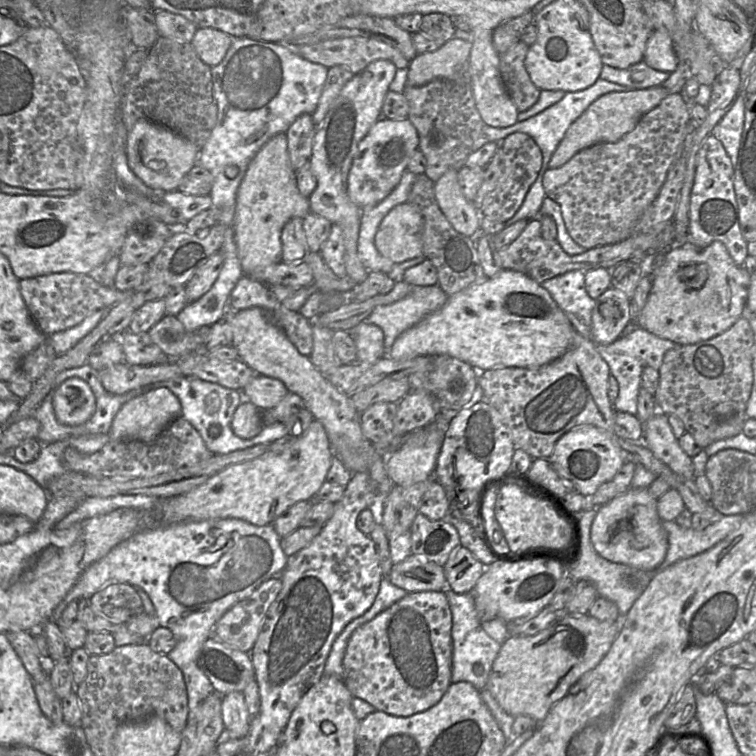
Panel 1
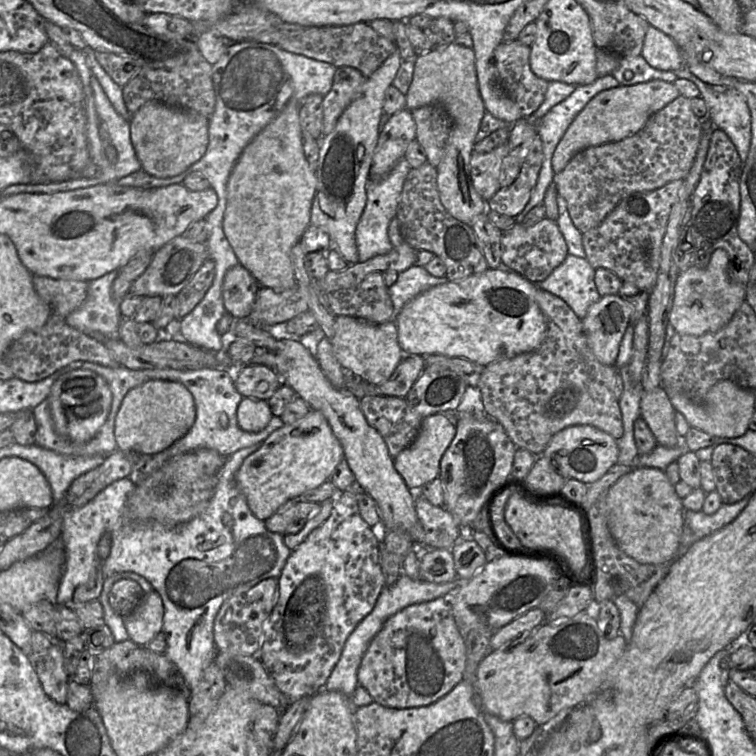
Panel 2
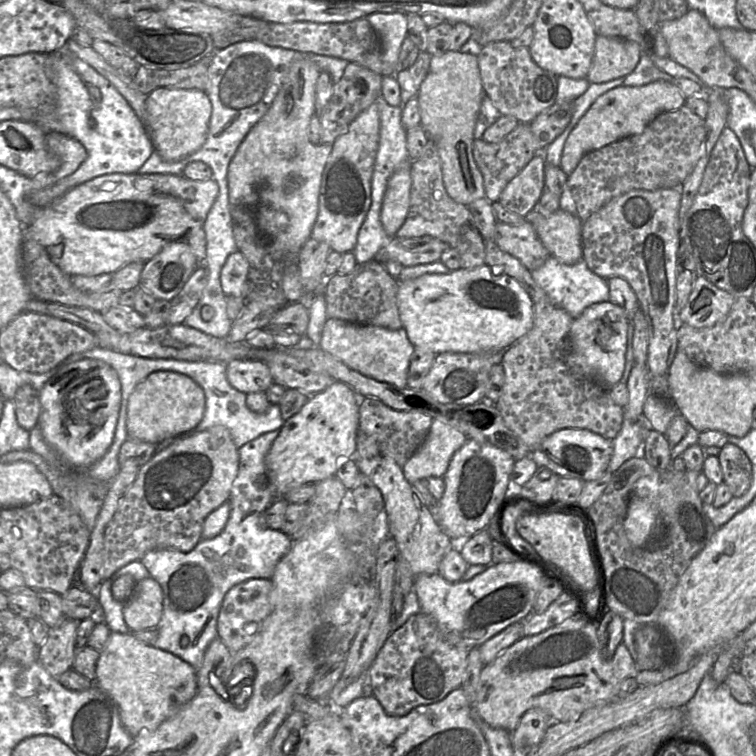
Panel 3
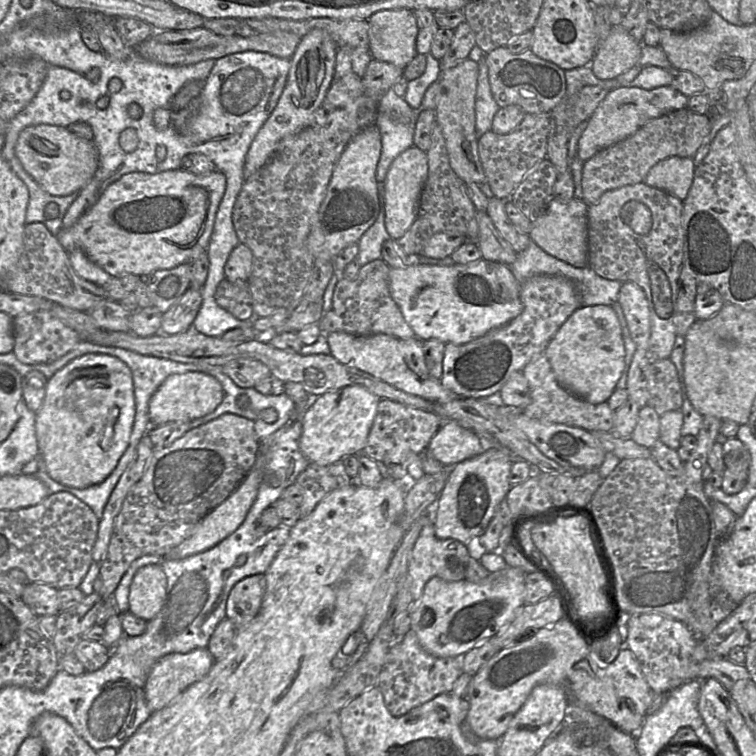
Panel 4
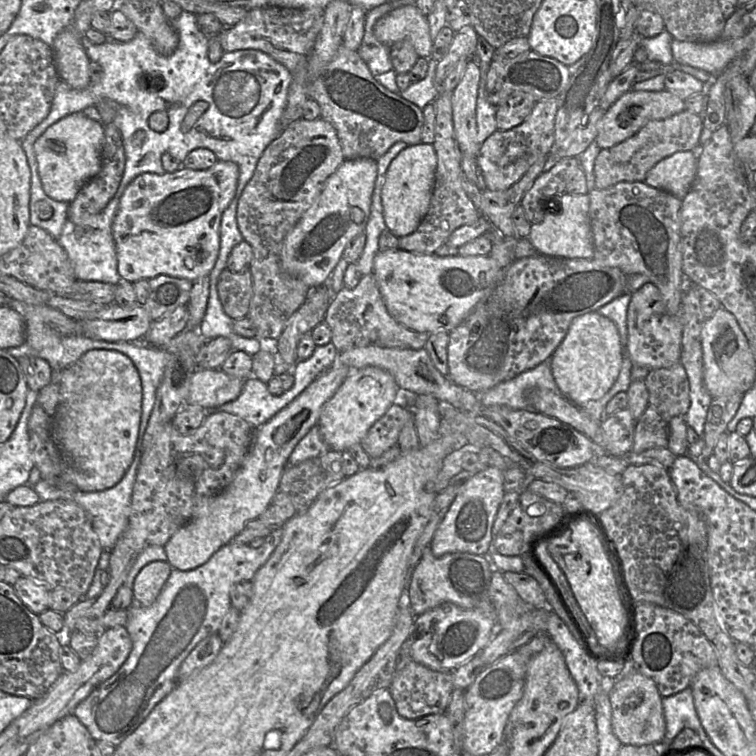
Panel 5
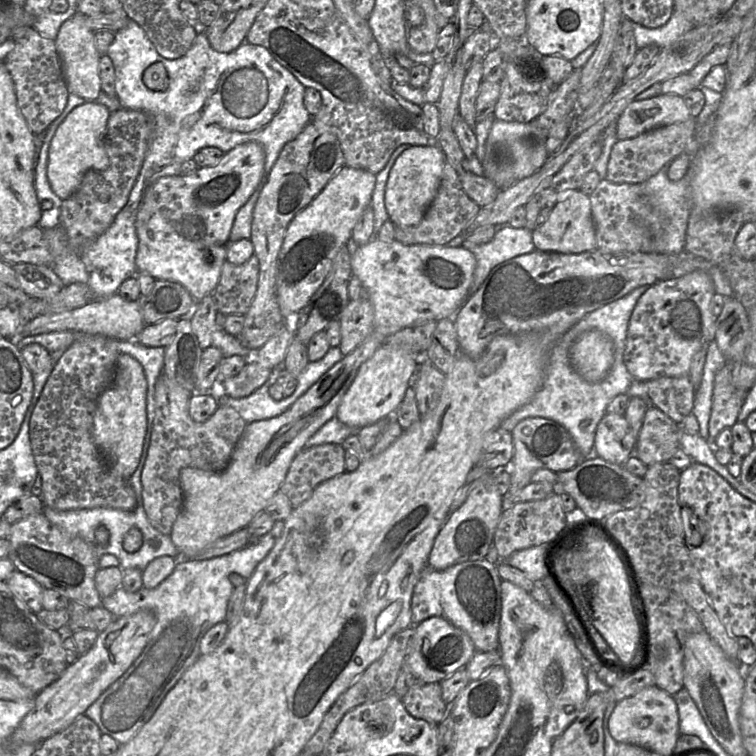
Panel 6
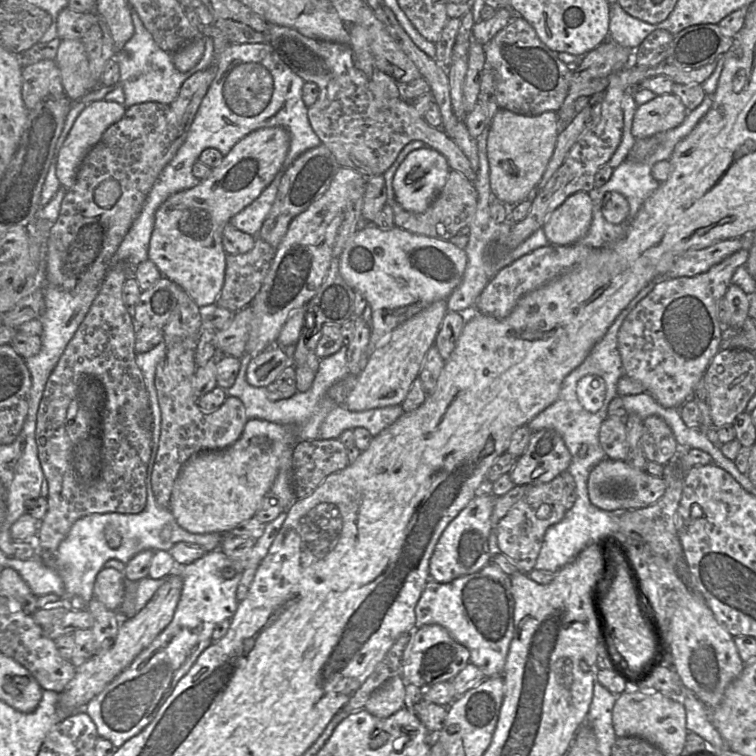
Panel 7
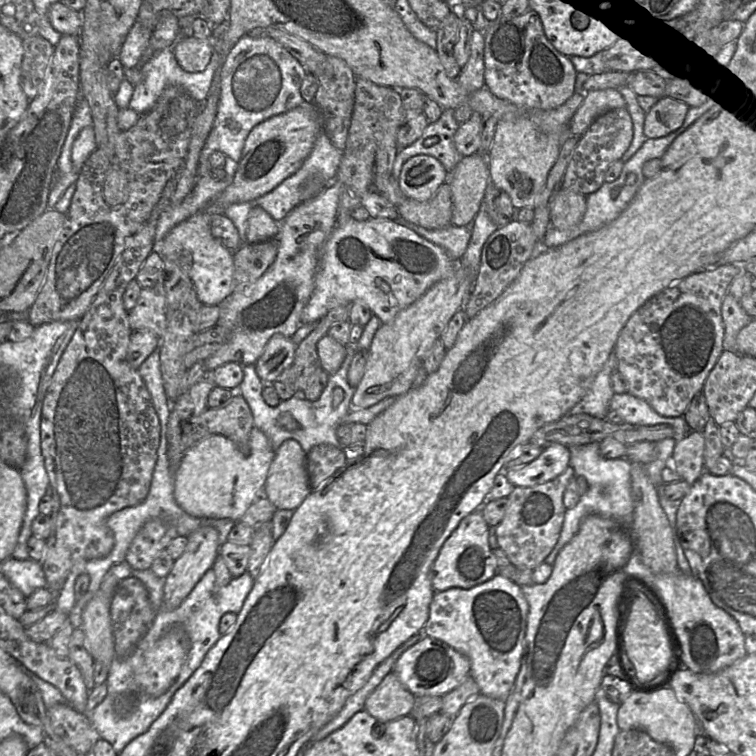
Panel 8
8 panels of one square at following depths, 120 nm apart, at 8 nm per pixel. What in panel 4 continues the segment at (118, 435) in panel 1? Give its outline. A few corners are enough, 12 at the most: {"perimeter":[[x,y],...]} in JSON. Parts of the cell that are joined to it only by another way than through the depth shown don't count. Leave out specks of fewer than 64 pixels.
{"perimeter":[[202,372],[168,376],[149,401],[150,426],[190,423],[224,396]]}

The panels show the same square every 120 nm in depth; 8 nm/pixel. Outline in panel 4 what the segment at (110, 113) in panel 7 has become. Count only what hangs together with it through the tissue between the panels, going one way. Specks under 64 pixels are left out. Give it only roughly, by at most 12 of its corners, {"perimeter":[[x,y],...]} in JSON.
{"perimeter":[[24,128],[15,154],[49,194],[79,193],[98,168],[93,140]]}

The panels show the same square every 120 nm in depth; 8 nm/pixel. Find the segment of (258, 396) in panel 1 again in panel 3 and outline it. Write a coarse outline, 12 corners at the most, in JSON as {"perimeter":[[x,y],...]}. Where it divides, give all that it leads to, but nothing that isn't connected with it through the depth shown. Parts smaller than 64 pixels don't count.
{"perimeter":[[255,360],[228,363],[233,388],[247,395],[274,383],[268,366]]}

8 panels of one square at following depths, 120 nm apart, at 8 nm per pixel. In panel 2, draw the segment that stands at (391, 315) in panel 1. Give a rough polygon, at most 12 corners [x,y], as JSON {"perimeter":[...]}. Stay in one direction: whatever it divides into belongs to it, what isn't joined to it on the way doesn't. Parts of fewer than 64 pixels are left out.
{"perimeter":[[422,266],[400,272],[389,287],[395,316],[422,292],[448,282]]}

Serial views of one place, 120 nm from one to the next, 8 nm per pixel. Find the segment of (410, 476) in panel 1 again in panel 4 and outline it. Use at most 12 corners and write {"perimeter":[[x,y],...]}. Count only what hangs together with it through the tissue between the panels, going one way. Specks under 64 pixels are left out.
{"perimeter":[[443,422],[425,452],[444,467],[482,454],[477,434]]}

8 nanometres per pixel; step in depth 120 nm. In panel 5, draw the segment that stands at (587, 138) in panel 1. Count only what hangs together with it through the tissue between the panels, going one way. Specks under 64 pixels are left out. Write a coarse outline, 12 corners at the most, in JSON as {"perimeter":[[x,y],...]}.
{"perimeter":[[631,89],[606,110],[595,142],[613,147],[685,109],[666,89]]}

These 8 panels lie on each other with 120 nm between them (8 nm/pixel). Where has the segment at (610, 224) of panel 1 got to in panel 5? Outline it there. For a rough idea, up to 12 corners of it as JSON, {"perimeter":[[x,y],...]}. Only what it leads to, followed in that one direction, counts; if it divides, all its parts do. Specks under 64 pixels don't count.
{"perimeter":[[702,116],[649,121],[599,152],[596,189],[644,181],[679,151],[696,151]]}

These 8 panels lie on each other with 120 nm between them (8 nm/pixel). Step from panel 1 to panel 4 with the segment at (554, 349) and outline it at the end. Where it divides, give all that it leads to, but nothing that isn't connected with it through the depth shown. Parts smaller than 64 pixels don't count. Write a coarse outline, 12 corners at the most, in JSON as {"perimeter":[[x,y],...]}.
{"perimeter":[[509,267],[390,268],[422,342],[466,344],[523,311]]}

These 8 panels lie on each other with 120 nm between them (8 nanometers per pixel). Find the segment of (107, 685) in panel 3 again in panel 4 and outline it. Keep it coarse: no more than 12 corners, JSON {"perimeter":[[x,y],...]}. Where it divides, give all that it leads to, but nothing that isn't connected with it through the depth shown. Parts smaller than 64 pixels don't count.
{"perimeter":[[207,647],[160,658],[145,684],[149,710],[203,679]]}

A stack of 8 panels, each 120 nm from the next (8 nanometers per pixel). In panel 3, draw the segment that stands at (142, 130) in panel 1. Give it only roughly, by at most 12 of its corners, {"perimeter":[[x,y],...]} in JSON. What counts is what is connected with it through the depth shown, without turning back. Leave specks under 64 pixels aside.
{"perimeter":[[198,89],[146,98],[146,129],[168,162],[199,150],[211,101]]}

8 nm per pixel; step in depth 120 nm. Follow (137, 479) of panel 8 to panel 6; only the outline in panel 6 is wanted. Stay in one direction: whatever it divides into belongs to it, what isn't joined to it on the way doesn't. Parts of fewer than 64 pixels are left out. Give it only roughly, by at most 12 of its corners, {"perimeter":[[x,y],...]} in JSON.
{"perimeter":[[77,335],[29,422],[43,506],[135,509],[92,438],[115,344]]}

